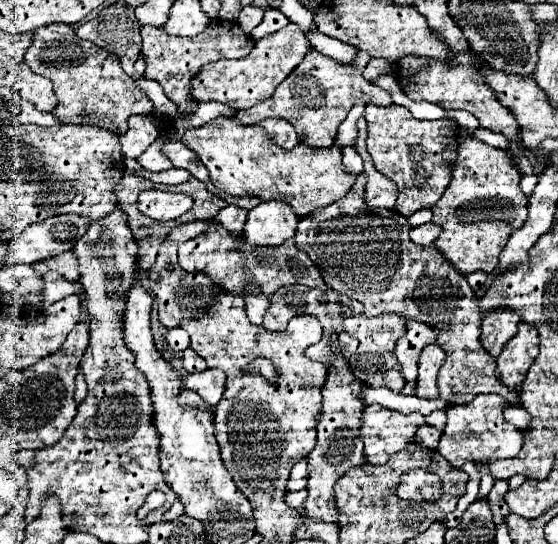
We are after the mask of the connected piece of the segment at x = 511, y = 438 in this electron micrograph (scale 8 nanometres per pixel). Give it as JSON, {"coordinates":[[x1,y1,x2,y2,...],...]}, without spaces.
{"coordinates":[[479,394,469,404,449,406,447,426,441,436,437,451,455,469,466,462,495,462,501,458,515,458,523,446,523,434,503,418,507,400,499,394]]}

